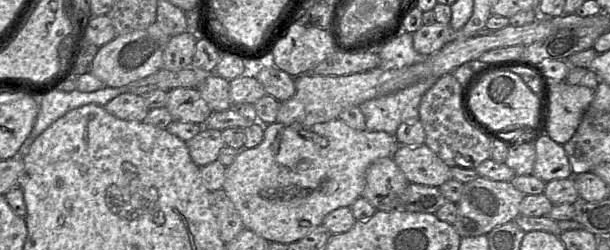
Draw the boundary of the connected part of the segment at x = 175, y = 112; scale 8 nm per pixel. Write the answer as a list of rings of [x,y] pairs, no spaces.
[[[178,87],[168,92],[167,110],[174,121],[203,124],[212,110],[198,88]]]

